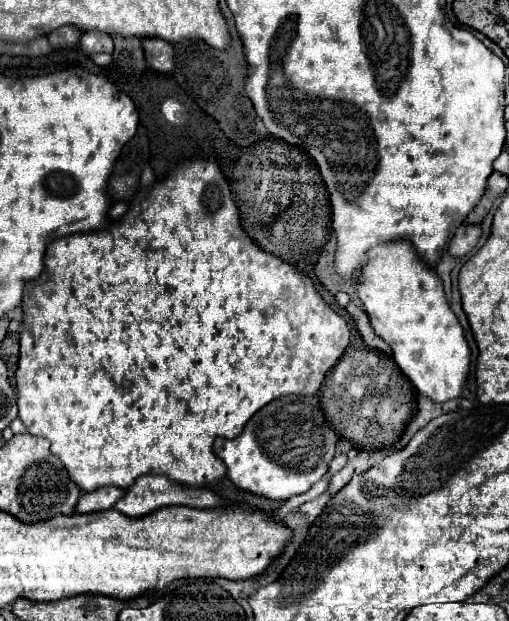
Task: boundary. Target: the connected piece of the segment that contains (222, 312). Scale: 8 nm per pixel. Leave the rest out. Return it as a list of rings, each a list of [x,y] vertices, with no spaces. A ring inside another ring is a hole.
[[[197,154],[190,157],[183,158],[183,165],[179,166],[178,170],[171,170],[166,175],[164,180],[157,180],[156,184],[152,184],[146,194],[144,190],[140,190],[132,200],[130,200],[130,210],[124,214],[122,220],[114,222],[112,226],[108,228],[102,228],[102,230],[94,230],[94,232],[76,232],[76,234],[68,234],[64,238],[58,238],[54,242],[48,244],[46,248],[46,256],[44,256],[44,274],[38,282],[30,284],[28,288],[24,288],[24,298],[22,298],[22,312],[24,312],[24,320],[22,320],[22,330],[20,330],[20,362],[18,362],[18,370],[16,370],[16,394],[18,394],[18,408],[20,408],[20,420],[26,424],[28,432],[34,434],[34,436],[44,436],[52,442],[52,452],[56,452],[56,456],[62,460],[62,464],[68,468],[68,474],[72,476],[72,480],[76,480],[76,484],[80,484],[80,488],[84,488],[84,492],[92,492],[96,488],[102,488],[102,486],[116,486],[116,488],[130,488],[138,476],[144,476],[144,474],[166,474],[168,478],[180,482],[180,484],[186,484],[186,486],[208,486],[208,484],[214,484],[218,482],[222,476],[224,476],[224,466],[222,466],[222,460],[214,456],[212,452],[212,442],[214,438],[218,436],[224,436],[224,438],[236,438],[244,424],[262,408],[266,406],[268,402],[280,398],[280,396],[286,396],[286,394],[316,394],[324,382],[324,376],[326,372],[338,362],[338,358],[344,354],[344,350],[348,348],[348,342],[350,342],[350,330],[348,330],[348,324],[346,320],[336,314],[322,298],[320,294],[316,292],[312,280],[304,274],[300,274],[296,268],[292,268],[290,264],[286,264],[284,260],[272,256],[272,254],[266,254],[264,250],[260,250],[252,238],[242,230],[240,226],[240,214],[238,214],[238,208],[232,200],[232,194],[230,194],[230,186],[228,186],[228,180],[226,176],[222,174],[220,166],[218,166],[218,157],[214,154]]]

